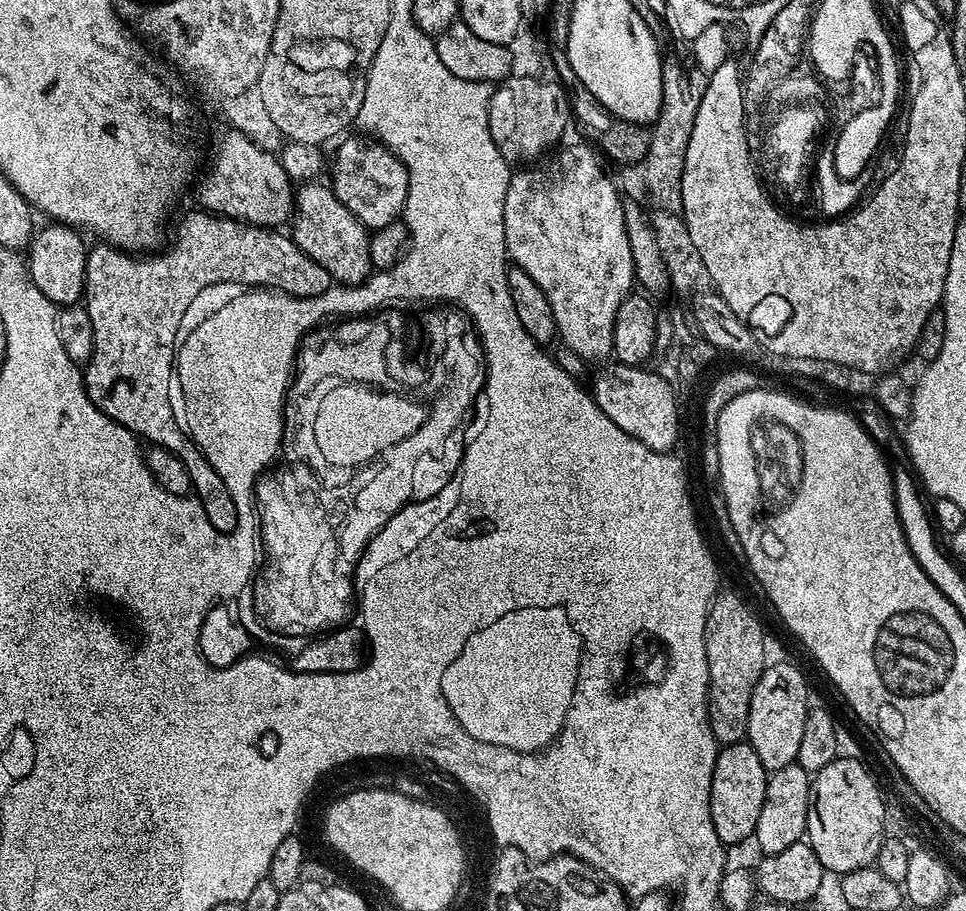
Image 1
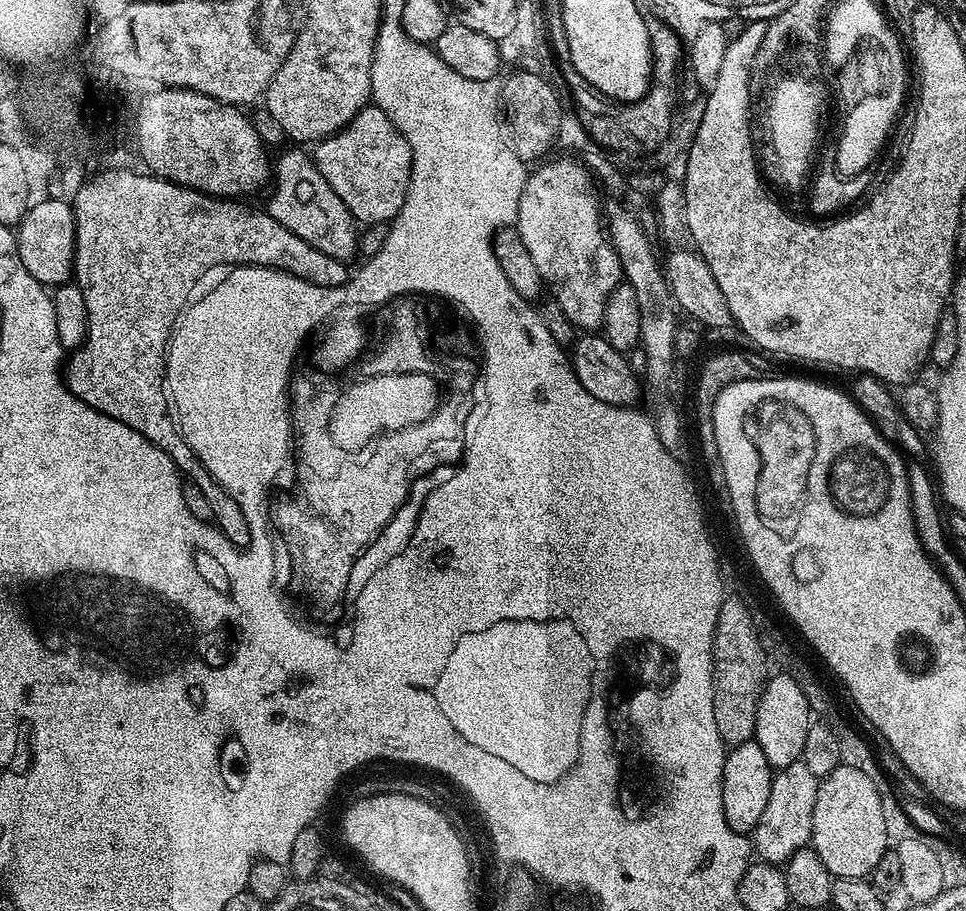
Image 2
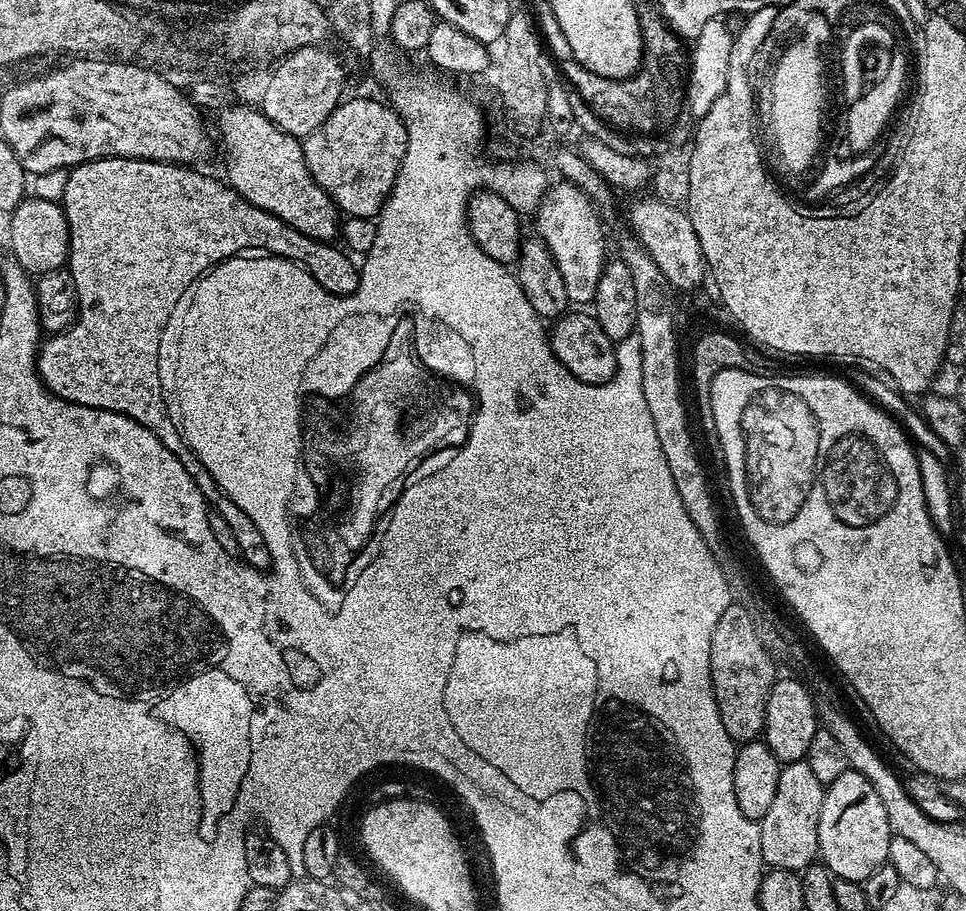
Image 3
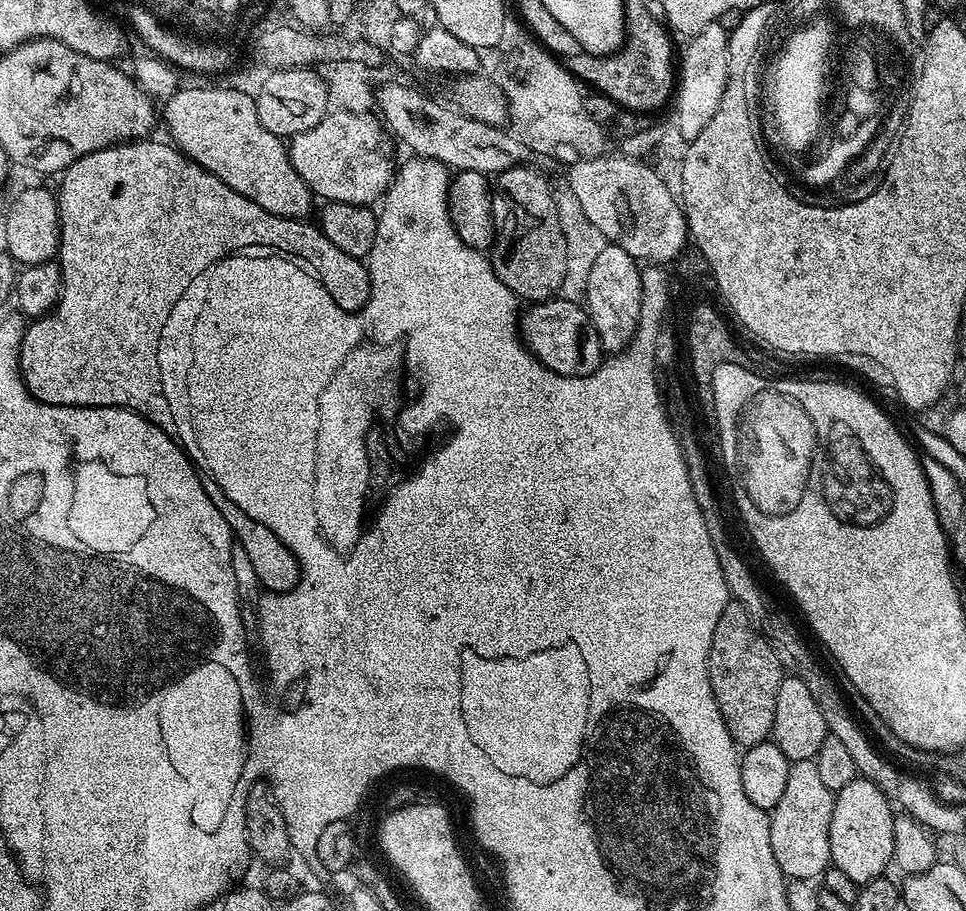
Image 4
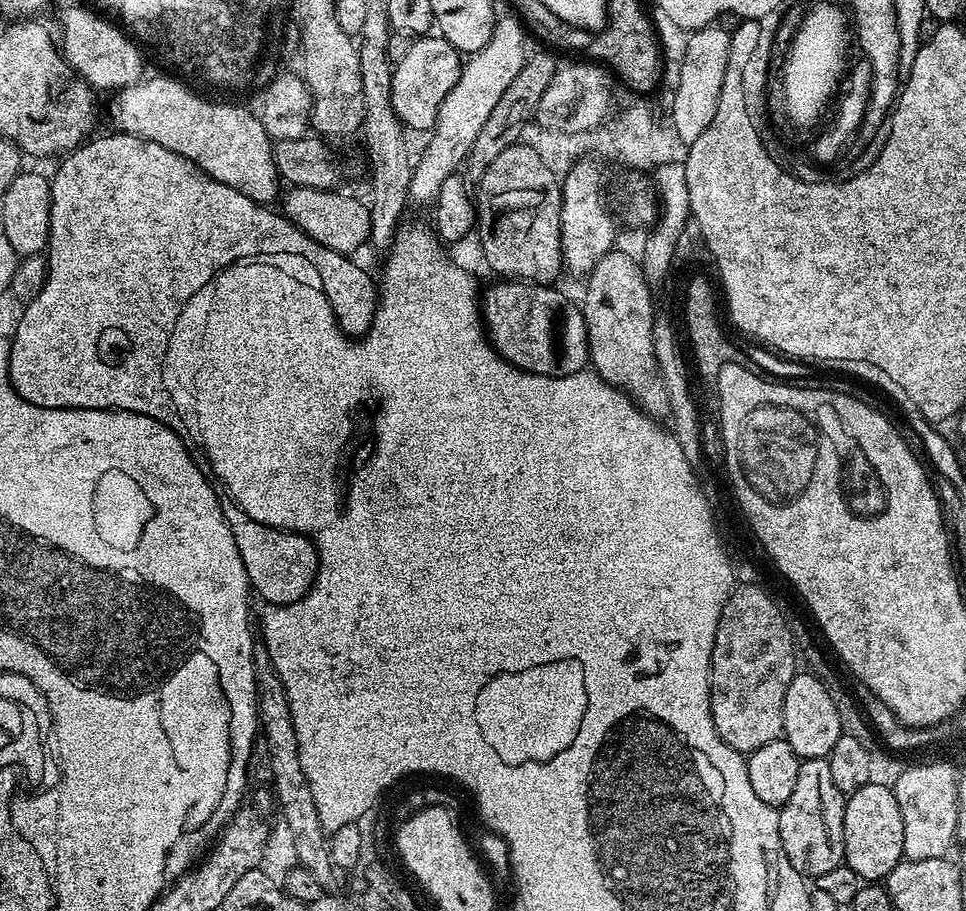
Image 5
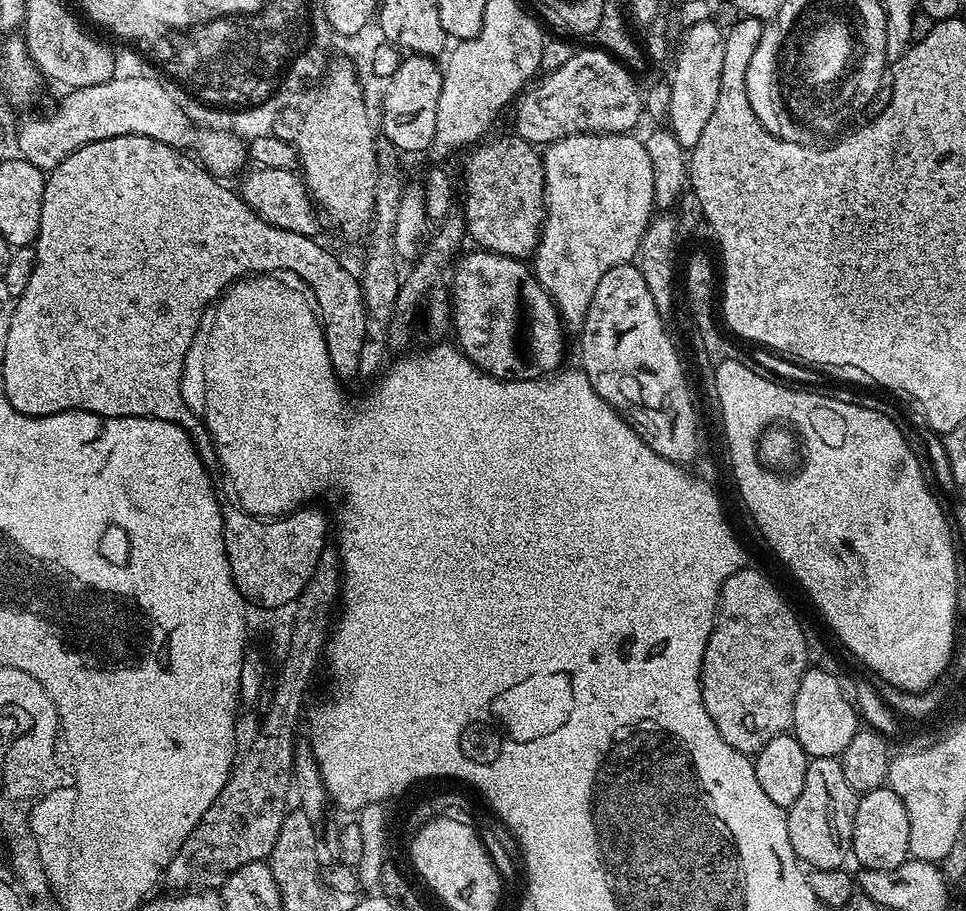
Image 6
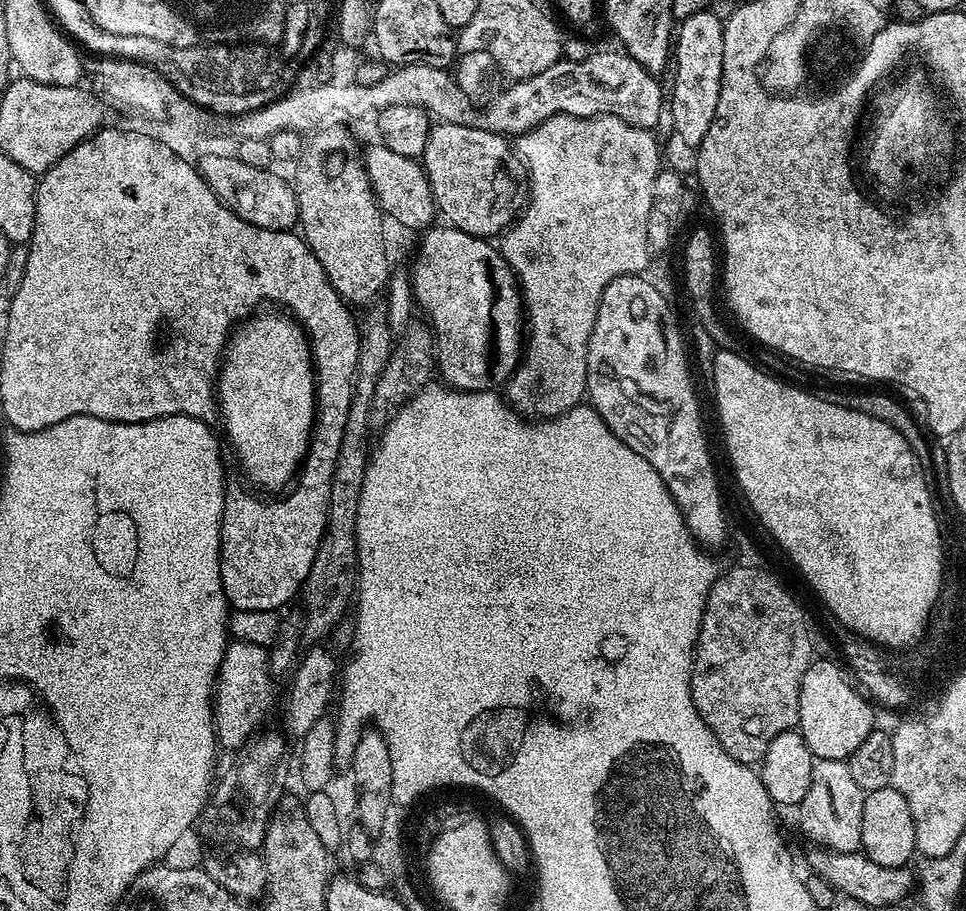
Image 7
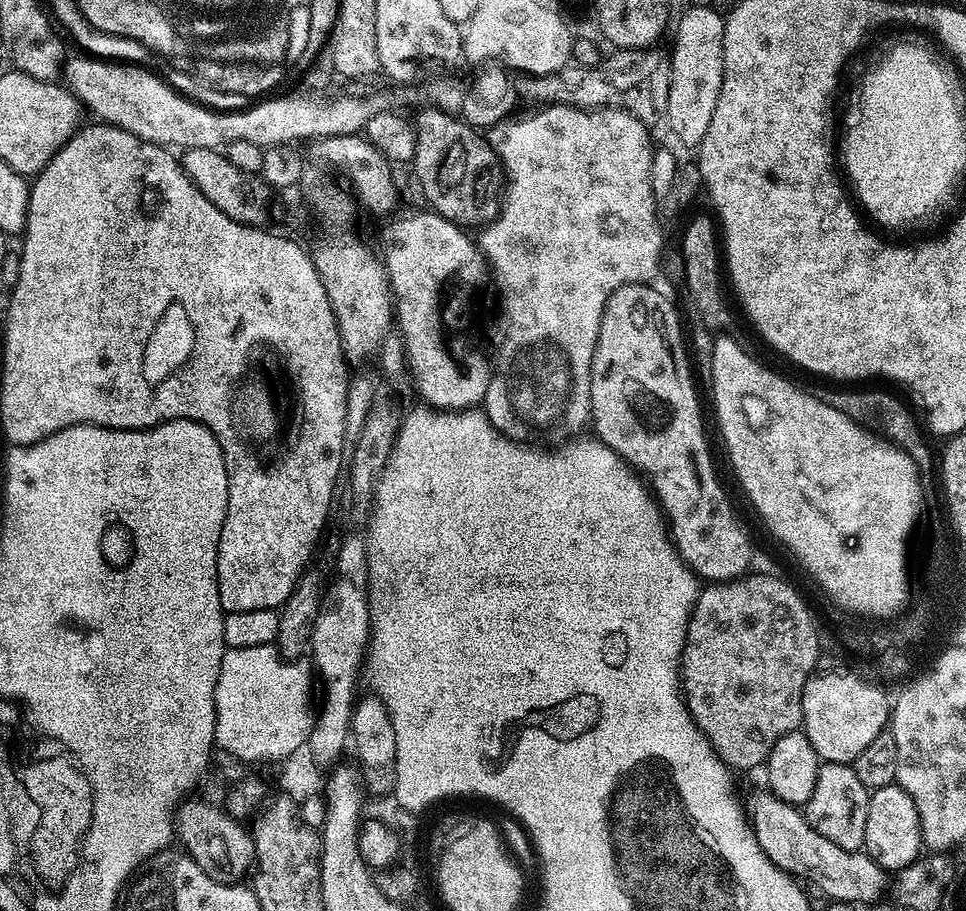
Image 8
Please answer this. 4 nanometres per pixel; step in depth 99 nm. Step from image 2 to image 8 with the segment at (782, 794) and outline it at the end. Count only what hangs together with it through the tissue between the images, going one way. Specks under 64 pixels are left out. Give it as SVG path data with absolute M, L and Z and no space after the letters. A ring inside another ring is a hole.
M821 763L818 770L818 783L814 785L814 794L810 794L810 802L803 805L804 817L822 834L822 838L830 838L830 842L842 846L842 850L859 852L863 849L866 838L866 810L870 789L862 786L858 774L851 764Z

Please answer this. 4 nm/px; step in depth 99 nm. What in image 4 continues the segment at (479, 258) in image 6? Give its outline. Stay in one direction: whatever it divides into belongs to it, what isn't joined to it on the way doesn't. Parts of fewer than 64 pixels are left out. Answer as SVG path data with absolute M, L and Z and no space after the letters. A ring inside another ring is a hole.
M553 298L533 303L529 308L532 309L528 313L525 311L519 317L518 327L528 351L537 360L542 361L547 368L563 376L588 376L591 372L600 368L606 353L604 347L600 344L598 330L594 330L591 318L589 318L587 311L579 303L563 298Z

